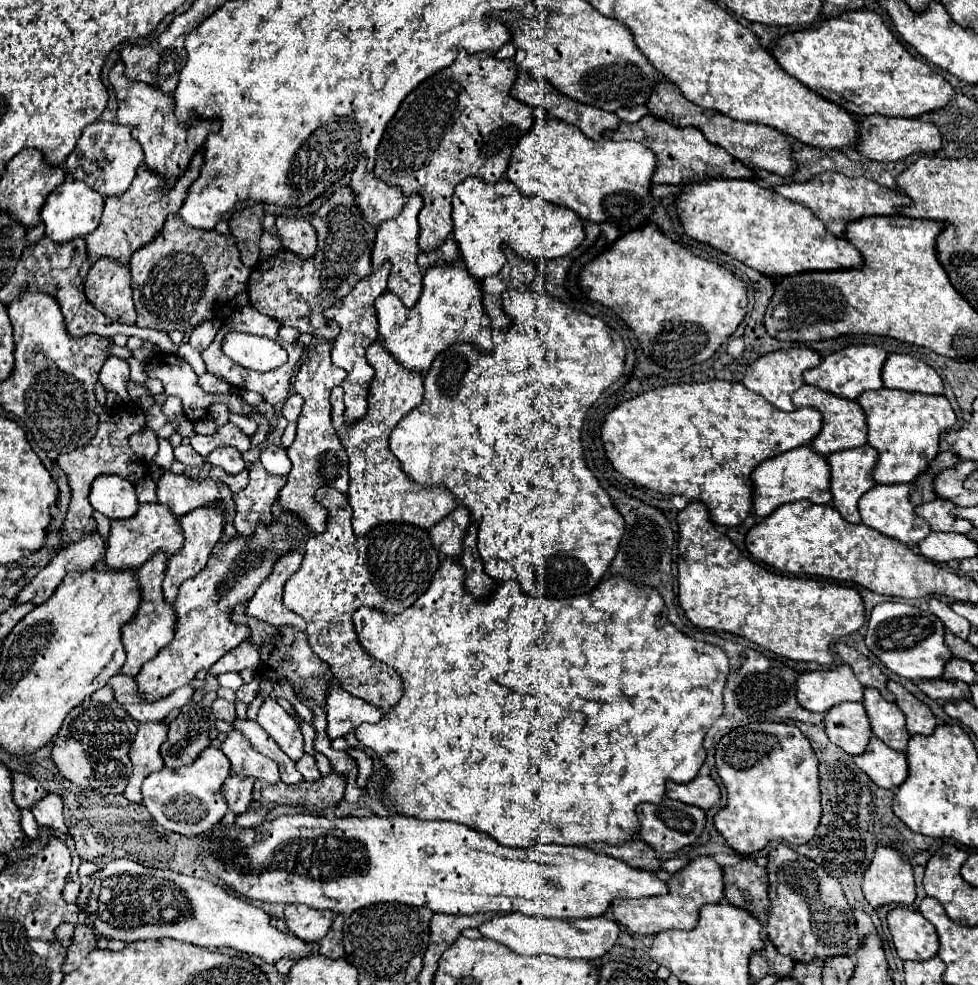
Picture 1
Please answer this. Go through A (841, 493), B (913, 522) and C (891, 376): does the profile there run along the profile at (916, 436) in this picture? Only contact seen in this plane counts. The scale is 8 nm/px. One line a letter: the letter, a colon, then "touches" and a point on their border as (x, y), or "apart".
A: touches (875, 461)
B: touches (894, 483)
C: touches (912, 391)

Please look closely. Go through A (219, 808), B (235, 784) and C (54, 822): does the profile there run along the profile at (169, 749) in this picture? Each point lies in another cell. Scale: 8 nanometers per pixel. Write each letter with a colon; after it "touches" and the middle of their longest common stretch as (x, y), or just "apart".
A: touches (188, 764)
B: apart
C: apart

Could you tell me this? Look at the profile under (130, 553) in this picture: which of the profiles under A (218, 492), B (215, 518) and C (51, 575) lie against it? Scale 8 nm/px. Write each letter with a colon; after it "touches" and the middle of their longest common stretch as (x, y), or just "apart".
A: touches (168, 508)
B: touches (183, 539)
C: touches (105, 550)

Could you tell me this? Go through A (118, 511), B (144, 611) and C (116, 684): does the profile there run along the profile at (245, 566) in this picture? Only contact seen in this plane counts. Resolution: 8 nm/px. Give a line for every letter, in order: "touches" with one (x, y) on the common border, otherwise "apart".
A: apart
B: touches (165, 645)
C: touches (137, 690)

